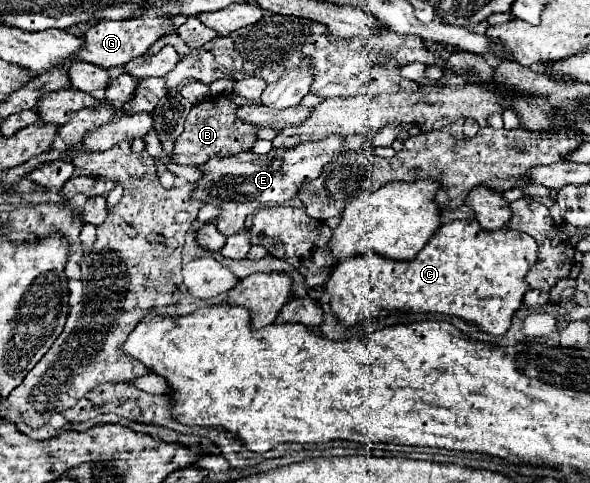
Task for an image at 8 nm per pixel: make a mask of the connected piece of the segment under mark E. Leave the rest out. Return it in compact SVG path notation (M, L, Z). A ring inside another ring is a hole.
M324 138L318 142L304 142L302 146L294 146L290 150L278 150L260 156L254 152L242 152L238 156L230 158L212 158L212 162L206 162L206 166L200 166L204 172L204 178L198 180L194 198L202 202L220 204L218 214L218 230L228 238L232 234L238 234L242 230L242 222L248 214L258 210L258 206L266 204L282 204L286 200L292 200L304 180L314 180L322 172L324 164L332 162L342 152L344 138Z

